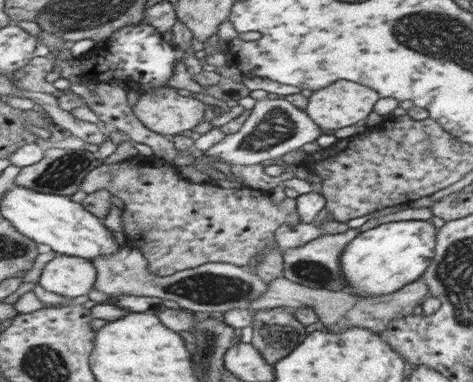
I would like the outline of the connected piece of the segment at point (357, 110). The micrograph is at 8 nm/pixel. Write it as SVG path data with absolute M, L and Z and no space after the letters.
M336 80L326 88L313 91L303 112L318 125L318 129L335 130L364 119L376 99L378 93L369 87Z

